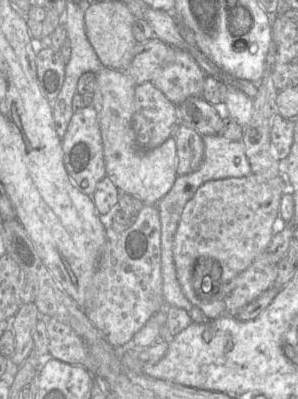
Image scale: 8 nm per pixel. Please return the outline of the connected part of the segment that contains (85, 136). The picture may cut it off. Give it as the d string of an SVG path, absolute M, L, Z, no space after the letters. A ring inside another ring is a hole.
M93 105L82 108L72 115L61 141L63 162L70 179L80 192L92 196L99 181L106 176L103 142Z

